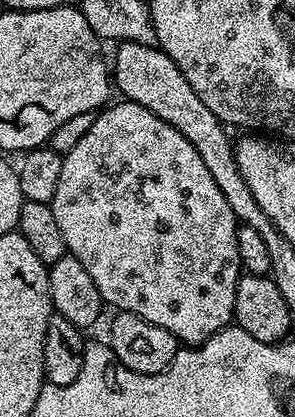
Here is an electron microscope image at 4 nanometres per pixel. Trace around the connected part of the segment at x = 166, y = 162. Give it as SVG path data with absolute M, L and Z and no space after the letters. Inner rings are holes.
M121 100L118 106L112 106L102 109L94 117L83 140L79 140L79 144L63 156L63 173L59 176L59 188L55 188L51 205L55 221L59 223L59 232L63 232L65 249L75 256L75 260L79 260L79 264L83 264L83 268L87 268L91 280L95 280L95 288L99 288L102 303L109 305L110 302L114 311L143 316L143 320L159 324L159 328L167 328L167 332L177 337L178 343L200 344L234 321L235 288L243 273L237 243L237 217L231 204L223 200L223 192L219 192L219 184L215 184L211 172L207 172L199 152L195 152L191 140L187 140L183 132L171 128L171 124L134 102Z

